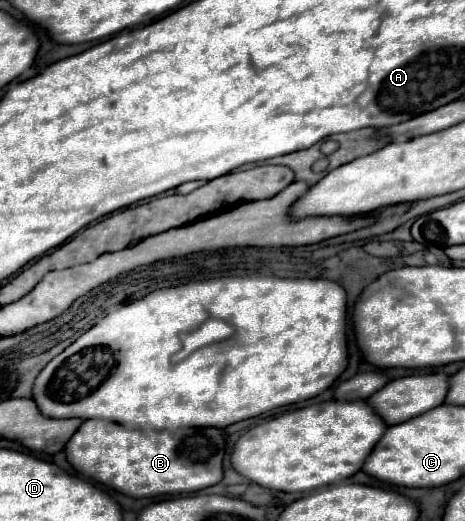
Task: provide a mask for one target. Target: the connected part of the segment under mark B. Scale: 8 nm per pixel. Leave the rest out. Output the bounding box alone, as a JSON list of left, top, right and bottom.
[65,420,225,498]

